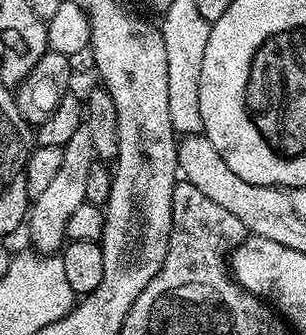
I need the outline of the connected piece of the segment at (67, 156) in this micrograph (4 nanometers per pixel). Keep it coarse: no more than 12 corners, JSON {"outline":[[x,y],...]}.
{"outline":[[86,124],[25,223],[40,254],[62,251],[96,161]]}

